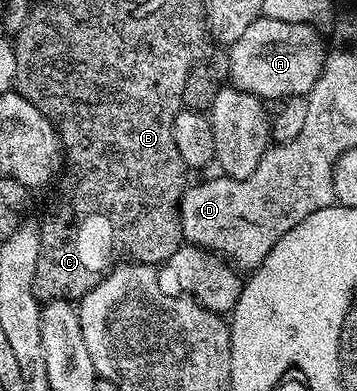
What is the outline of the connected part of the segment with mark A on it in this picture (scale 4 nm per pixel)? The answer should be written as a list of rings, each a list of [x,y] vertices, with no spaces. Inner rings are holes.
[[[260,16],[253,26],[245,29],[245,34],[229,46],[231,57],[227,68],[231,71],[230,83],[264,101],[282,101],[294,94],[307,96],[317,82],[327,61],[328,45],[323,45],[323,36],[313,24],[281,22],[268,16]]]

